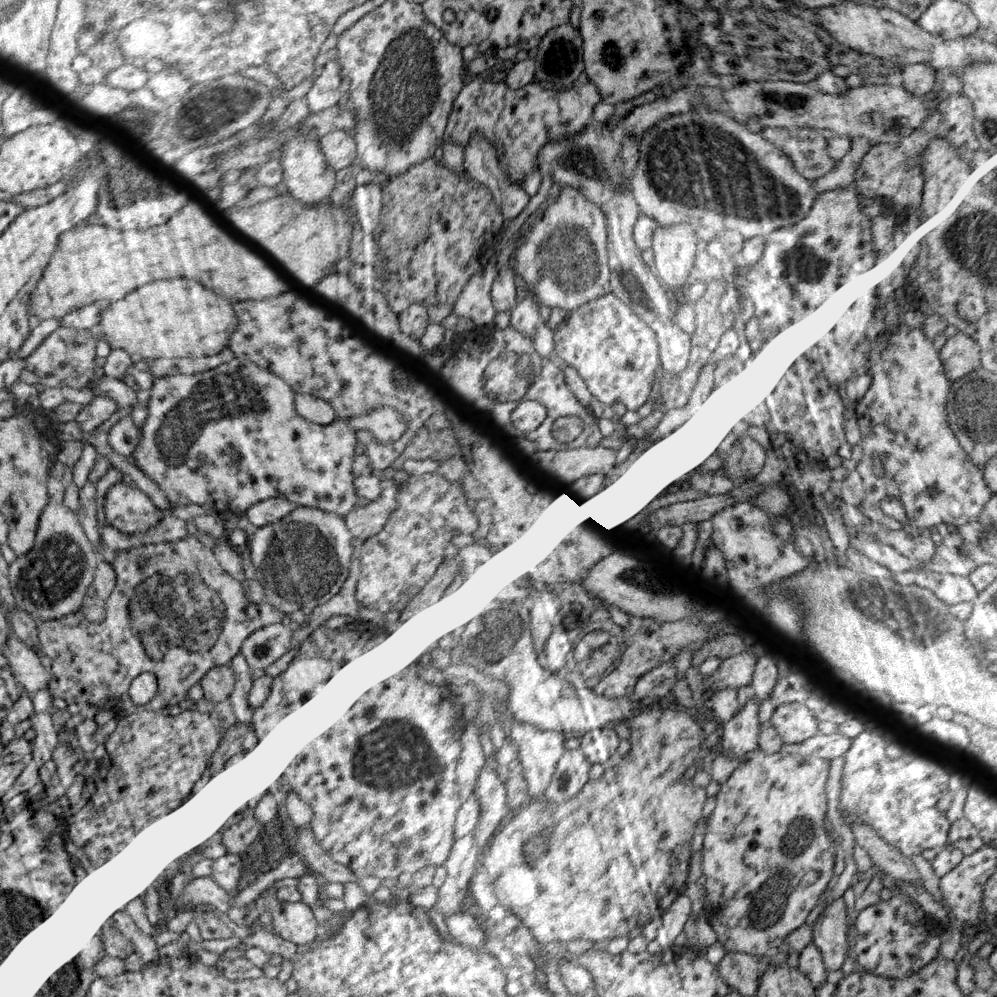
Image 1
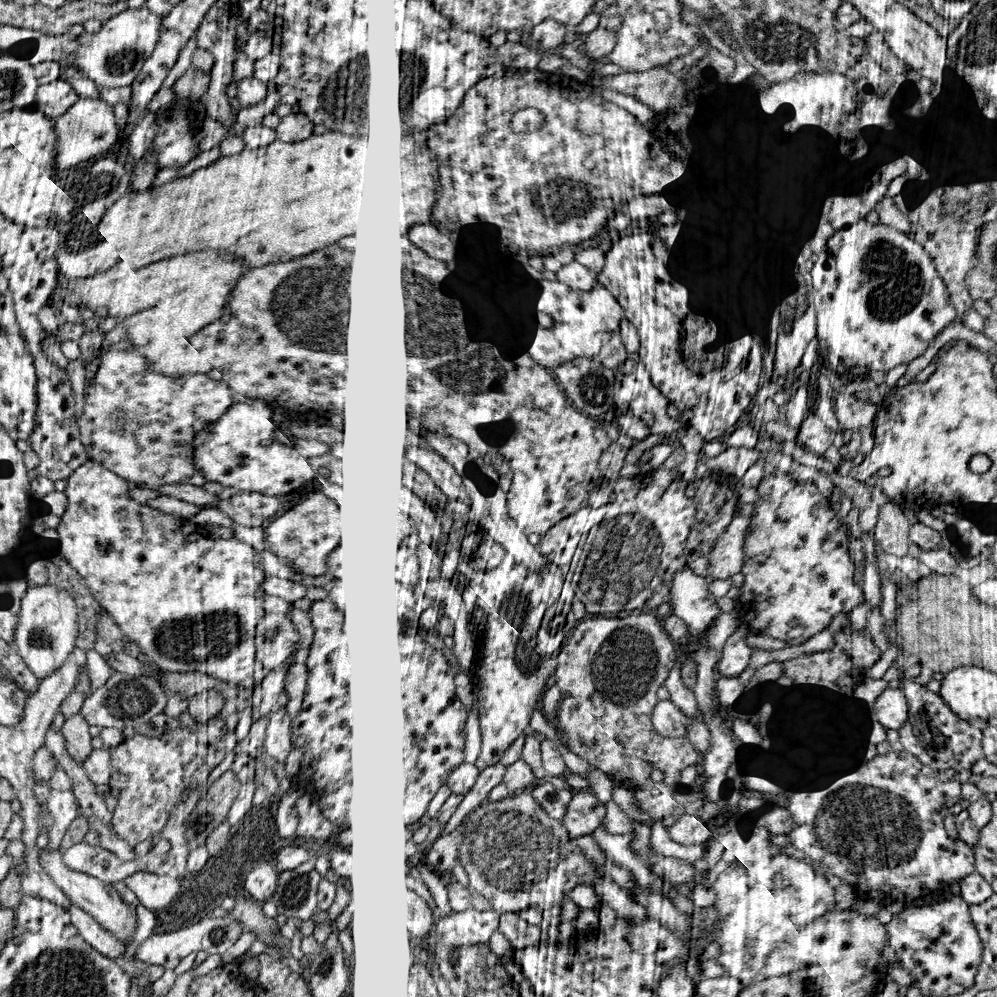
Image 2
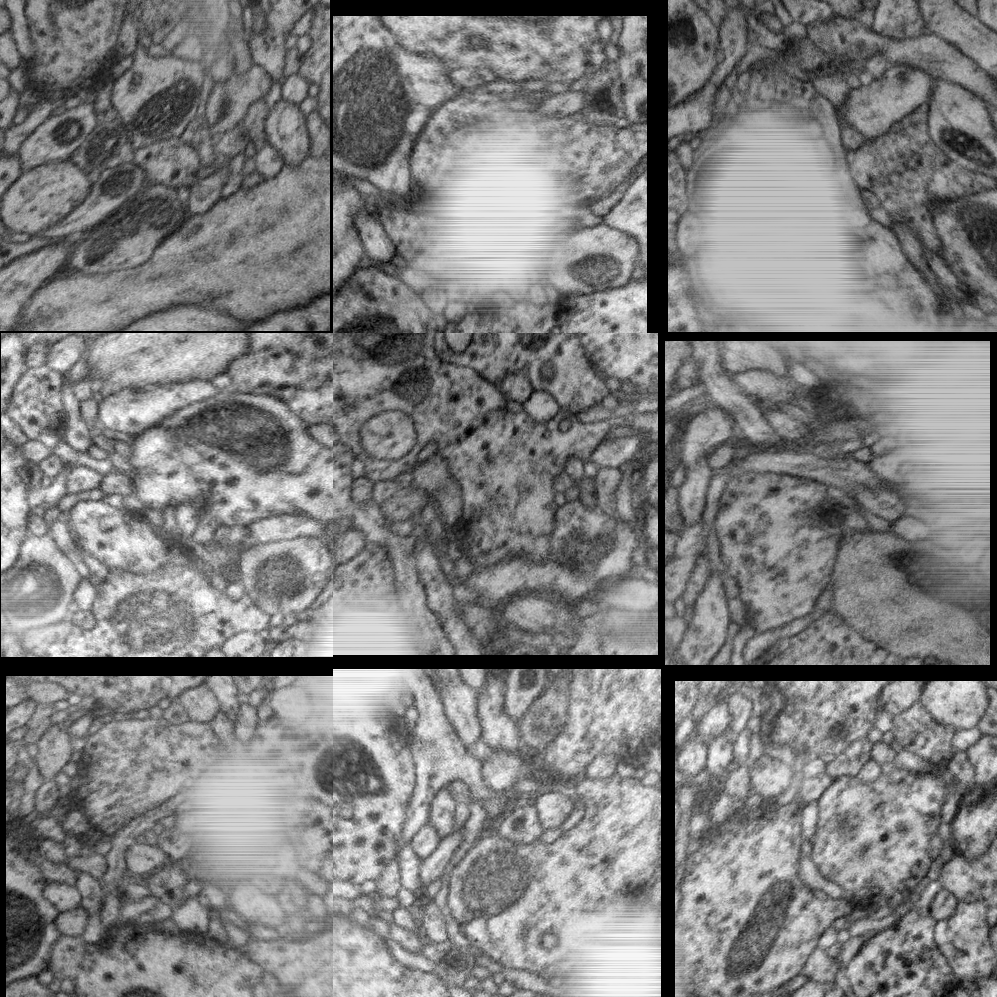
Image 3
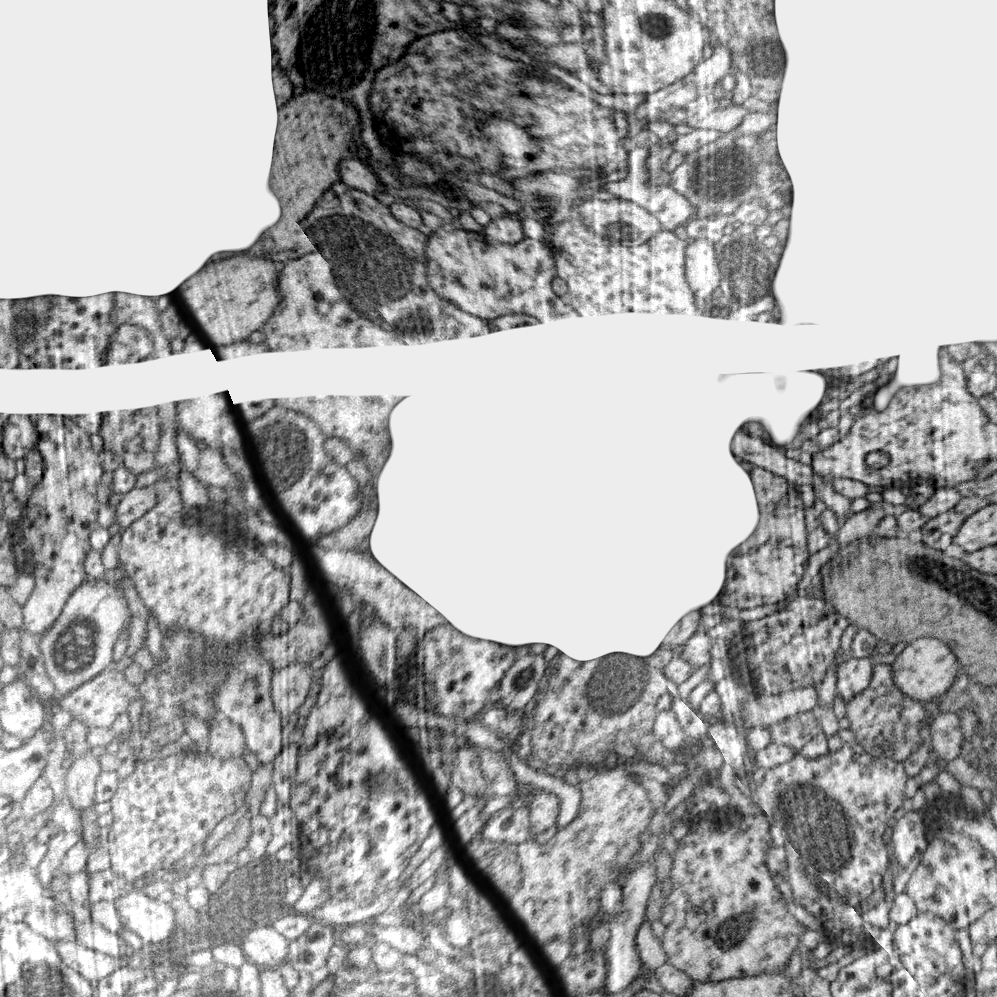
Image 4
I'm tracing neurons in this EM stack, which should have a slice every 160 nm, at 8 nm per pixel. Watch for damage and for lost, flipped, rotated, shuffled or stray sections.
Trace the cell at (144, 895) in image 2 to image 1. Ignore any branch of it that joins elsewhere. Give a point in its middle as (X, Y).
(205, 892)

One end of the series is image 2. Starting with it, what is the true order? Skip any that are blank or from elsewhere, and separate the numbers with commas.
2, 4, 3, 1

